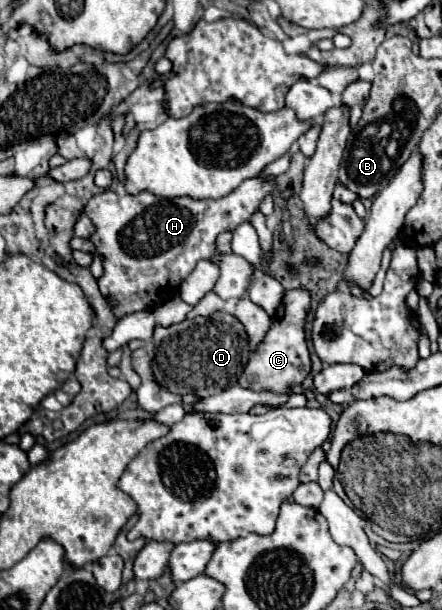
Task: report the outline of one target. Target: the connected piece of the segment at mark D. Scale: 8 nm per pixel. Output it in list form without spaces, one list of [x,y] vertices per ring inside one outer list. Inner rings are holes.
[[[223,310],[211,314],[209,318],[197,316],[193,320],[183,320],[171,326],[155,326],[153,342],[153,378],[161,388],[169,390],[171,394],[213,396],[237,384],[251,358],[249,336],[245,334],[245,326],[237,322],[235,314],[227,314]]]

